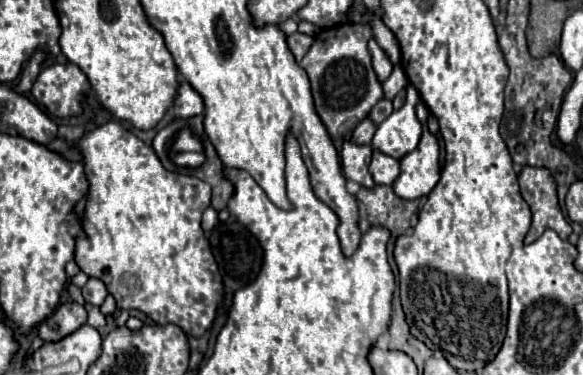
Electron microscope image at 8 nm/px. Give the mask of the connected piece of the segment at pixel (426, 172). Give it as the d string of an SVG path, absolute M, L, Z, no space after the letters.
M426 124L422 130L420 144L416 150L406 154L400 160L400 176L394 182L394 192L404 198L404 200L414 200L420 196L430 194L430 190L438 184L440 180L440 146L434 134L428 132Z

